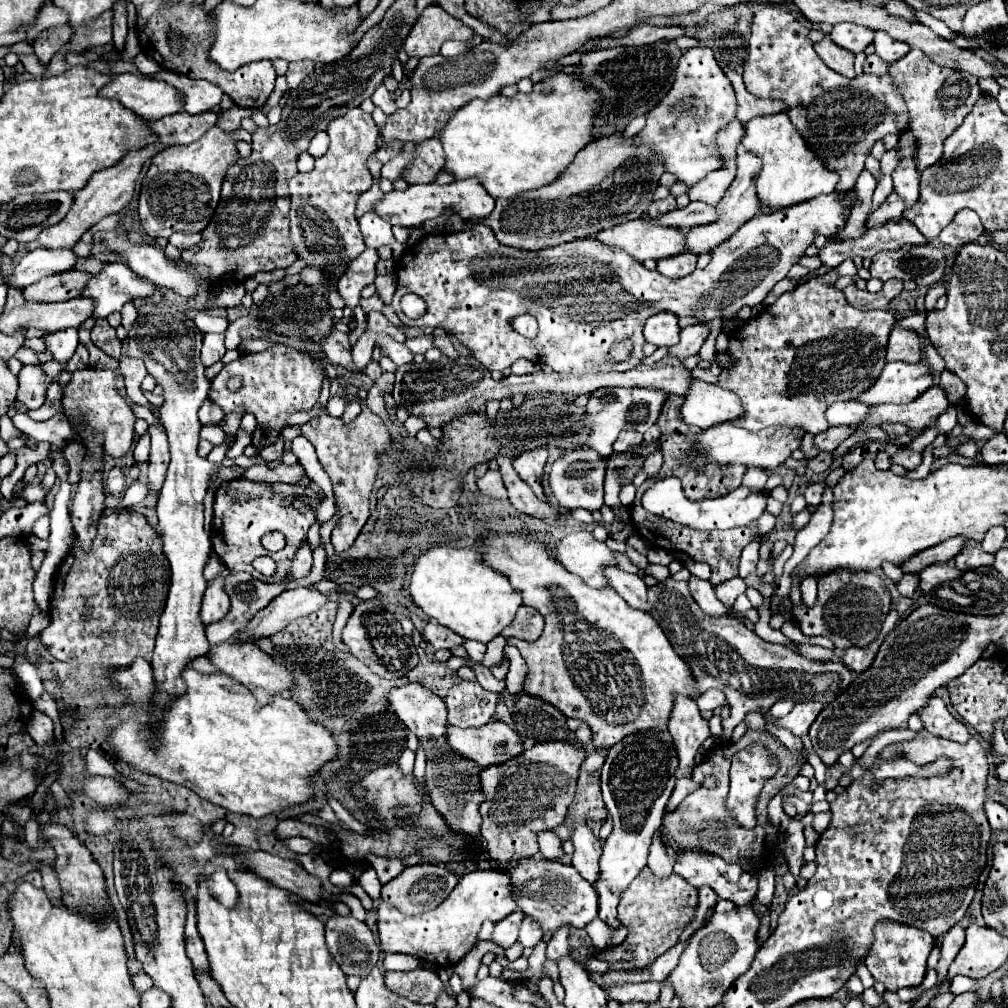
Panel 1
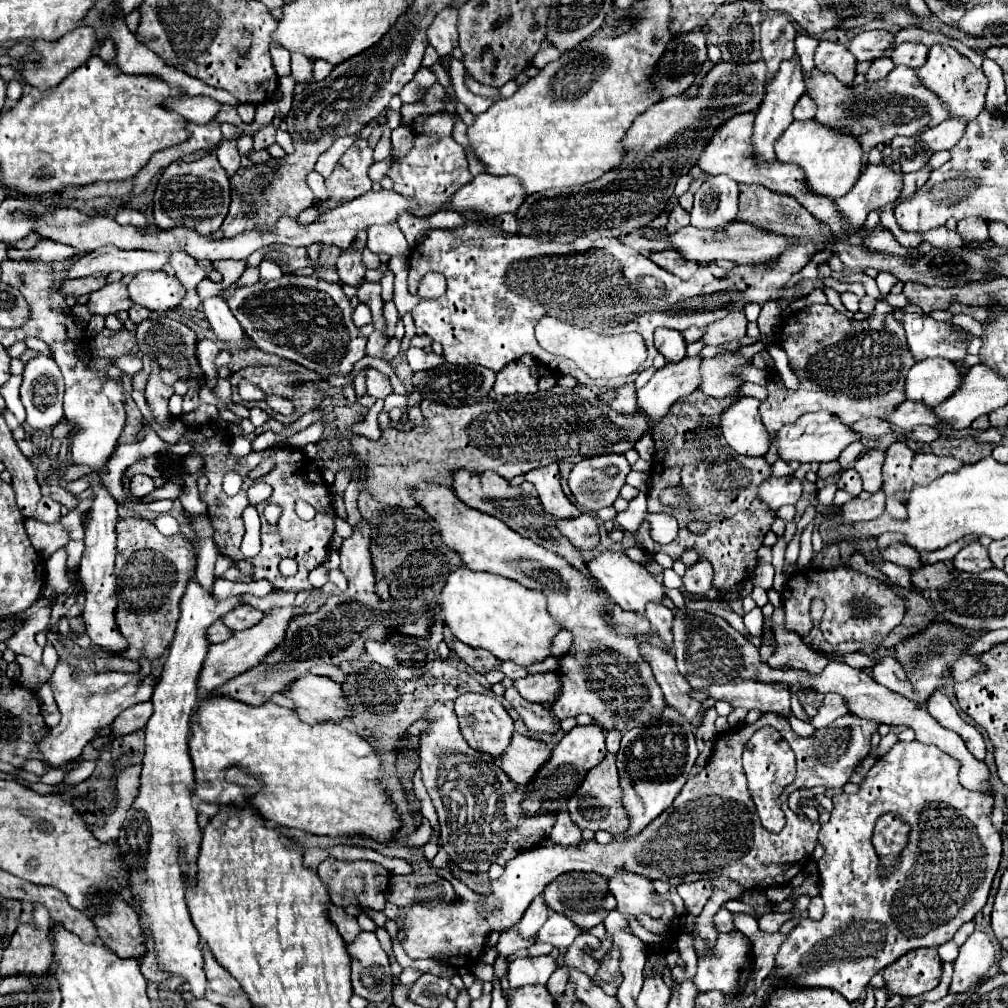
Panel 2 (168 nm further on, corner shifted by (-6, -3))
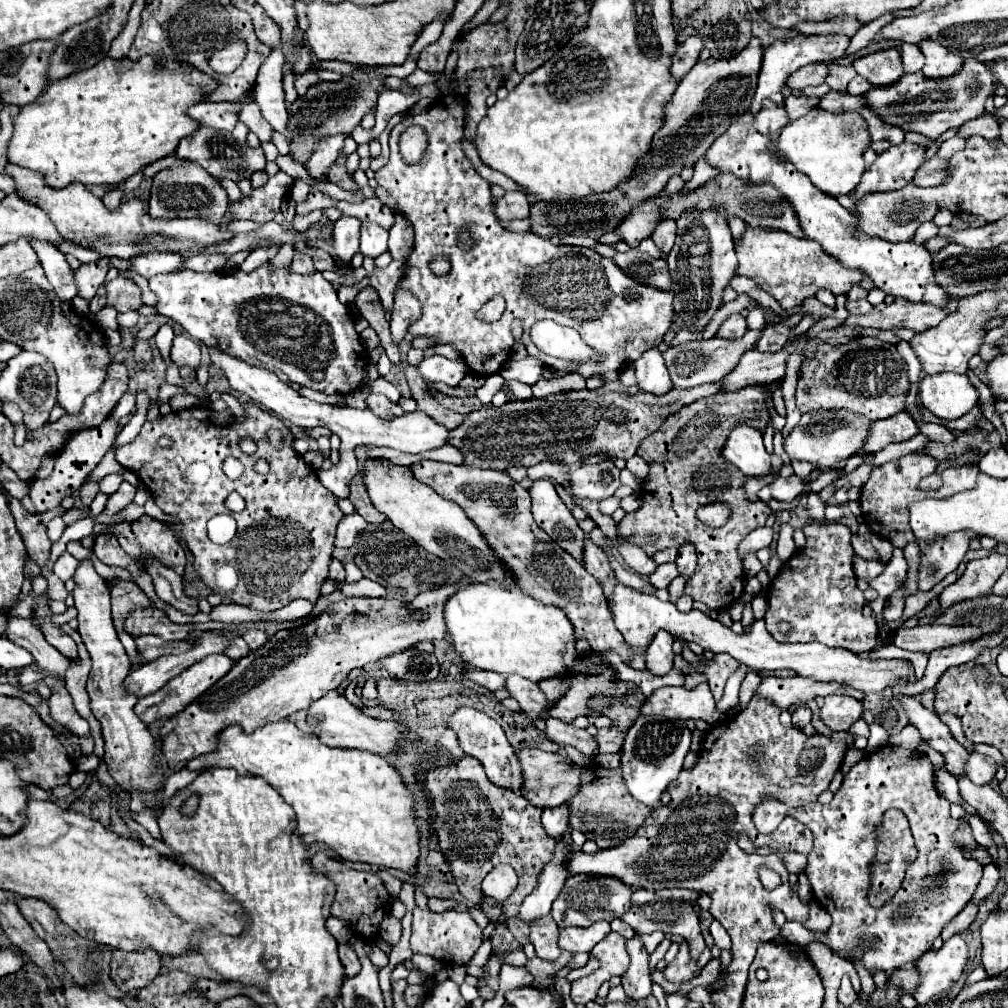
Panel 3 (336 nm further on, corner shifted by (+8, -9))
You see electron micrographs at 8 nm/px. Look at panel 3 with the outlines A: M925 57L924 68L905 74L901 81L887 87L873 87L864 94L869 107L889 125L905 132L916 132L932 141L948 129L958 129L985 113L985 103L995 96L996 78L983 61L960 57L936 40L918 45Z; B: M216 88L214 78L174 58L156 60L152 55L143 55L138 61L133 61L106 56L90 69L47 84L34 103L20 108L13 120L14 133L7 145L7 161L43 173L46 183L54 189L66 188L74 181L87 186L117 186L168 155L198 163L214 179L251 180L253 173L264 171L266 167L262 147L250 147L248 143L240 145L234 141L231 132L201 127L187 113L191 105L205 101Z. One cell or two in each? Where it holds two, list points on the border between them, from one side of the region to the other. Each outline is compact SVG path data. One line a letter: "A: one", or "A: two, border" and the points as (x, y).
A: two, border (963, 59), (958, 71), (950, 76), (929, 77), (922, 70)
B: two, border (201, 127), (191, 136), (184, 138), (178, 144), (174, 154)

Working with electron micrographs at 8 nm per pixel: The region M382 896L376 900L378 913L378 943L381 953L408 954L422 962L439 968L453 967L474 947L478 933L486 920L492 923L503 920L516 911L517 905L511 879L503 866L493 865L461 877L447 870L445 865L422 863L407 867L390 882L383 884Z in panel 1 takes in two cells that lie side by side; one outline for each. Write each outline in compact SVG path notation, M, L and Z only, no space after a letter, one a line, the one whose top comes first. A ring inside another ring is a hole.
M419 862L418 865L407 867L390 882L383 884L381 897L403 914L419 914L434 910L442 904L458 883L459 876L449 872L445 865Z
M493 865L459 877L452 893L434 910L419 914L403 914L393 904L380 897L376 900L378 913L378 943L381 953L408 954L439 968L453 967L474 947L478 933L486 920L503 920L516 911L517 905L511 879L503 866Z

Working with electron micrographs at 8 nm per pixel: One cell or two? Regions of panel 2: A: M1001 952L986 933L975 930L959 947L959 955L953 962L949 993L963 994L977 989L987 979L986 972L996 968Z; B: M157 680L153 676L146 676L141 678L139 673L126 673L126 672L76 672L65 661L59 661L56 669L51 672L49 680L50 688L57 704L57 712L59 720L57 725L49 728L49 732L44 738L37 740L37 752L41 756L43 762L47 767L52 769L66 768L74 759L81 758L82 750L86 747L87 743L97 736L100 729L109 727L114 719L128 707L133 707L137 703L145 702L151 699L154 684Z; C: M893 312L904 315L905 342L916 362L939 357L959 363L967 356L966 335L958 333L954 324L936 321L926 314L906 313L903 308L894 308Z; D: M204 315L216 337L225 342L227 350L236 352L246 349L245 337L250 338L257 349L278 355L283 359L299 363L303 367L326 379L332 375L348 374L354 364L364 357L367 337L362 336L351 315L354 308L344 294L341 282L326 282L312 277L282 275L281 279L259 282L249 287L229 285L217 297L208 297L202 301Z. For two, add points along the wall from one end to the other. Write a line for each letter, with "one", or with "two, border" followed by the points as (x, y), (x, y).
A: one
B: one
C: one
D: two, border (219, 295), (241, 326), (245, 336)

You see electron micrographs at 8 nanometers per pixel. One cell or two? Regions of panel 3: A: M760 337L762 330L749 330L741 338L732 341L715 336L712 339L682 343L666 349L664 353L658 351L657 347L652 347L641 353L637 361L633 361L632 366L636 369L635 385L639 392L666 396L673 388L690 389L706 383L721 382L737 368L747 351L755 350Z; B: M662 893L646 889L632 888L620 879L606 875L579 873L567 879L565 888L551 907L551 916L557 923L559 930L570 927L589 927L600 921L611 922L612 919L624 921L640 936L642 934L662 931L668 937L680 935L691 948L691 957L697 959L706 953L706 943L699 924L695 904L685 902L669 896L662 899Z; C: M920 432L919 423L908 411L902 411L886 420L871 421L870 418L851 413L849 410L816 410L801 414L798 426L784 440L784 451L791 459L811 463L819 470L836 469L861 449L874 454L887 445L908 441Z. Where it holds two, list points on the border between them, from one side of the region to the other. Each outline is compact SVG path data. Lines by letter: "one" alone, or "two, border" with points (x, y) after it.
A: two, border (662, 353), (665, 367), (674, 387)
B: two, border (634, 889), (630, 896), (628, 910), (618, 918)
C: two, border (873, 421), (869, 427), (868, 440), (862, 446), (863, 448)

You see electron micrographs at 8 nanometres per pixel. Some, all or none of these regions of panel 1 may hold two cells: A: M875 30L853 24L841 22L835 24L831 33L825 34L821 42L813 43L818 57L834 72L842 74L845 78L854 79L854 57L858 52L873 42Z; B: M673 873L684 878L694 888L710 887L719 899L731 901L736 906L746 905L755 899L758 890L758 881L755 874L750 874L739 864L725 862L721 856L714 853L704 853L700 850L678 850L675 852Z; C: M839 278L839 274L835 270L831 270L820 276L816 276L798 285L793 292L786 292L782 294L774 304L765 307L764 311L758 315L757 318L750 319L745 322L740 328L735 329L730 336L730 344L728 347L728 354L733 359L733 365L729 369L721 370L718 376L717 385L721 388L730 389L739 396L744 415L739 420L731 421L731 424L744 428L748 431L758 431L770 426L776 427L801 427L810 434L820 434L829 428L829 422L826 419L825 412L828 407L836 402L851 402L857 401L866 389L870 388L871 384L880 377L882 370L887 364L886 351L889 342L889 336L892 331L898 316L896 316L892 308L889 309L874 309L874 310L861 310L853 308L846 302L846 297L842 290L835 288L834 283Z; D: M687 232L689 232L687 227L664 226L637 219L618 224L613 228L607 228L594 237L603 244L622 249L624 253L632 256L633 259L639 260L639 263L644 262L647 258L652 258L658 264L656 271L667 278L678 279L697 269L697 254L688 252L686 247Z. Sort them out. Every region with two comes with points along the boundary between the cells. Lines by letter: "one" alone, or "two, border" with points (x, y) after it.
A: two, border (829, 35), (835, 43), (855, 54)
B: one
C: one
D: two, border (687, 252), (671, 255), (656, 260)

